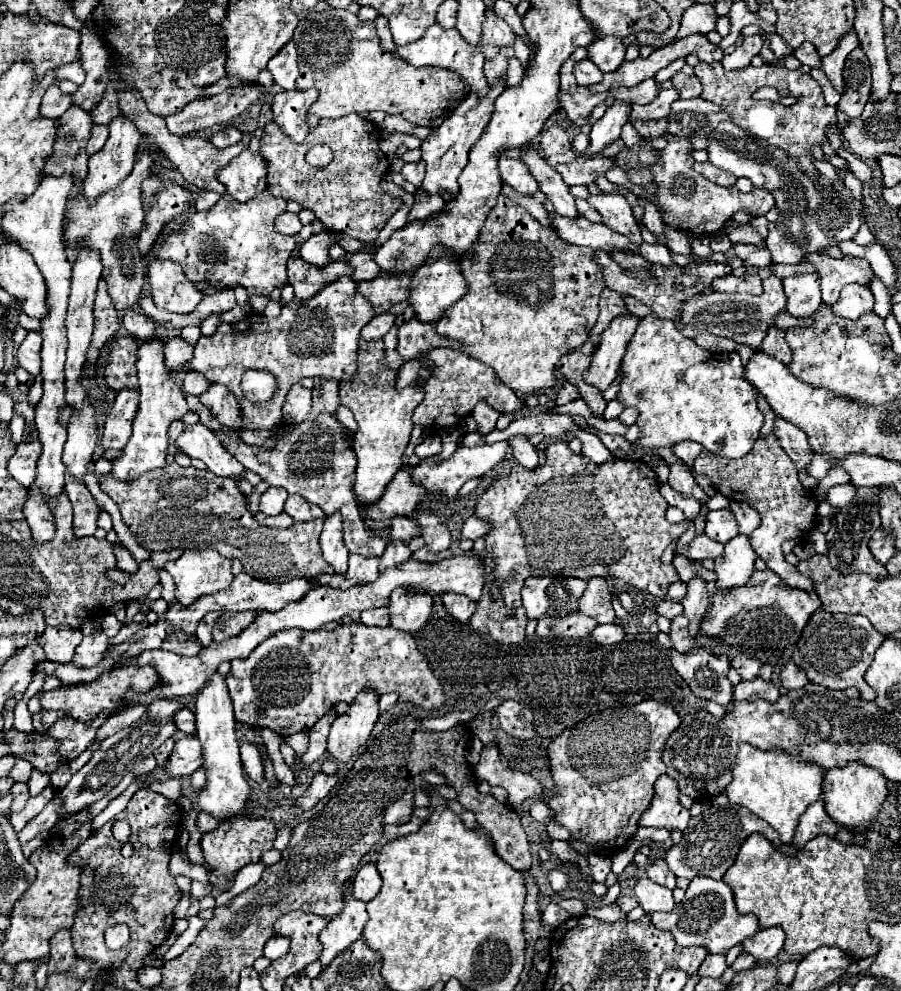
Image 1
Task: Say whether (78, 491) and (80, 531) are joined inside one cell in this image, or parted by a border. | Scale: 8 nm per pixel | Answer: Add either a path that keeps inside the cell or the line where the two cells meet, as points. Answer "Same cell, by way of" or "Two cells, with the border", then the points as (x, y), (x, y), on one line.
Same cell, by way of (83, 505), (86, 521), (86, 531)

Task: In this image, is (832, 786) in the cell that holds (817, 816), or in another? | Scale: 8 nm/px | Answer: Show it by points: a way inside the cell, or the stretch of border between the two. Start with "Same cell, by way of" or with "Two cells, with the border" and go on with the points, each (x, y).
Two cells, with the border (822, 800), (825, 804), (825, 809), (827, 810), (829, 817), (831, 817), (831, 819), (833, 819), (835, 823), (838, 823), (839, 825), (843, 826)

